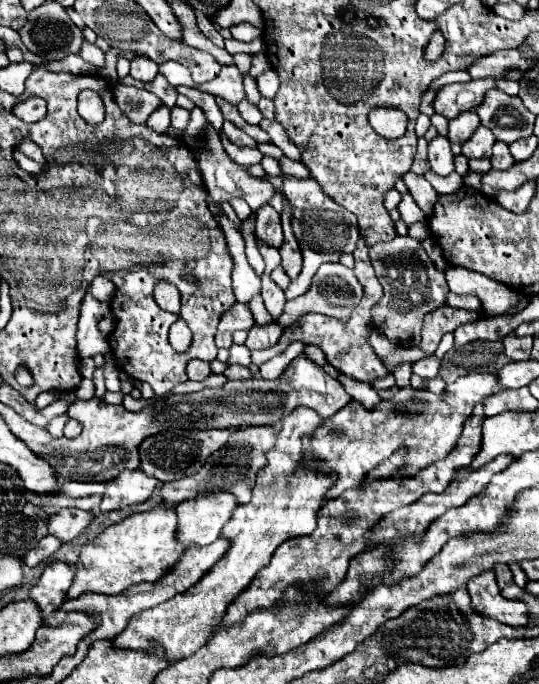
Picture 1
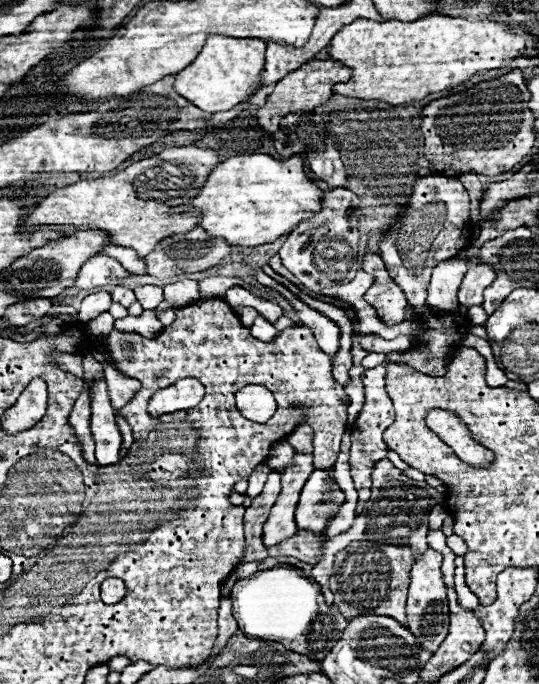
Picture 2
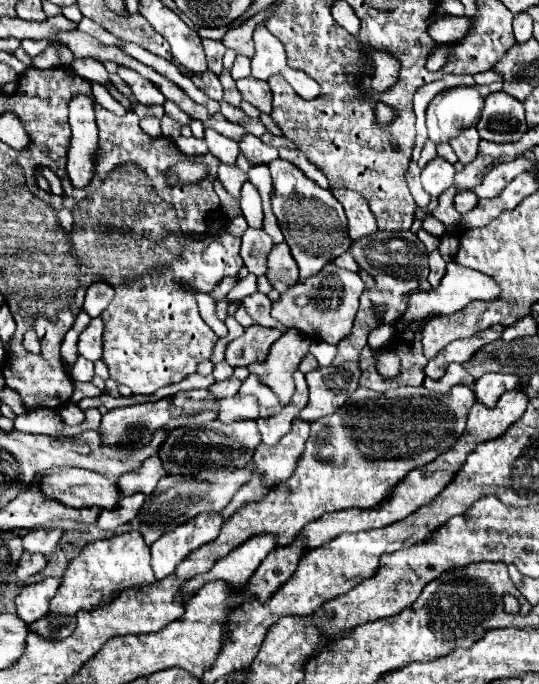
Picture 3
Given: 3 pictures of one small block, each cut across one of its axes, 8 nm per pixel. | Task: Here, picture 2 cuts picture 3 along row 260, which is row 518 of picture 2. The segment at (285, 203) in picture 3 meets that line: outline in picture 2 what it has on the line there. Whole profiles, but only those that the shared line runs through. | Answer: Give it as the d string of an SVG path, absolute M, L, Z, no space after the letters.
M316 470L304 484L298 508L296 524L298 528L308 528L314 534L324 532L326 524L336 516L338 508L344 504L344 494L336 484L326 482L326 470Z

